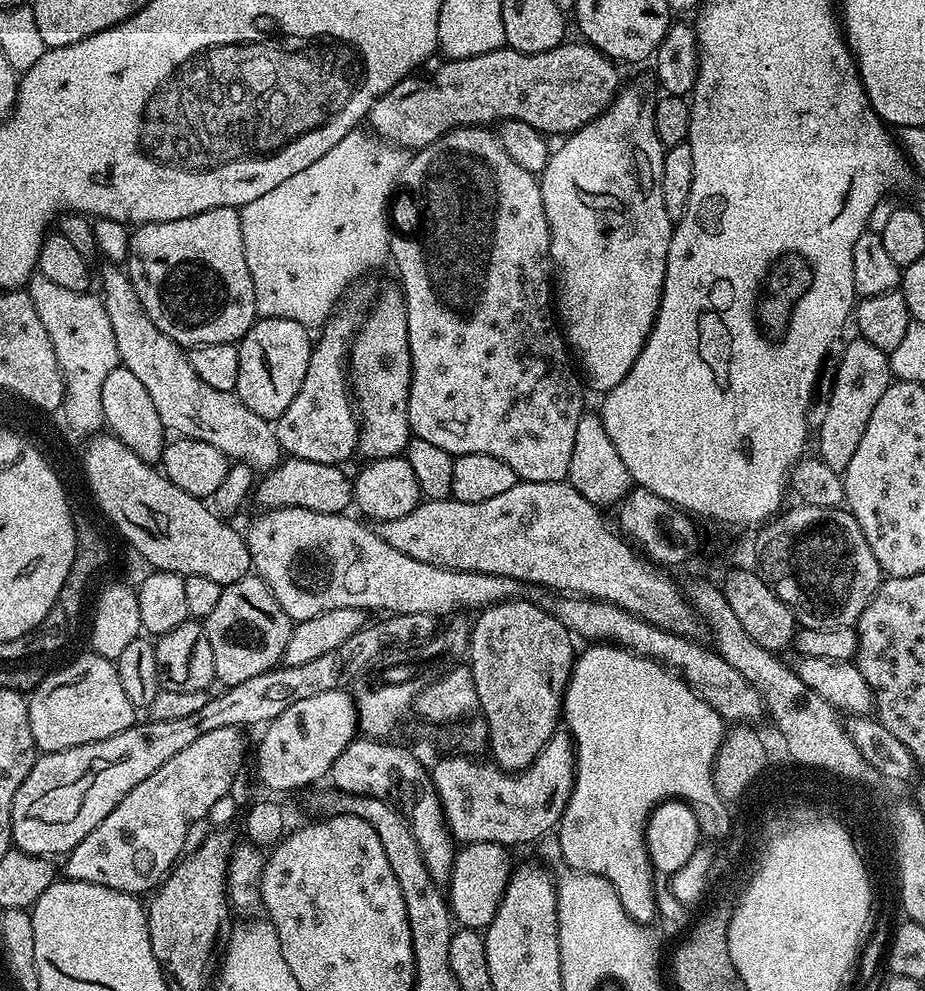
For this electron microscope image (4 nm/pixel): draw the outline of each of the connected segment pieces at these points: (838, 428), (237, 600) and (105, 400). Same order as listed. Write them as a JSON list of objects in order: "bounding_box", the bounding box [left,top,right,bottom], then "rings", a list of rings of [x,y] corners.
[{"bounding_box":[818,338,894,474],"rings":[[[863,338],[855,339],[845,346],[840,356],[840,365],[832,380],[832,393],[828,396],[828,409],[820,424],[818,455],[826,466],[839,474],[846,470],[850,458],[854,458],[854,450],[858,450],[858,442],[862,442],[862,434],[866,434],[870,414],[874,414],[874,406],[878,406],[882,394],[886,394],[894,382],[889,353],[878,350],[878,346]]]},{"bounding_box":[206,574,293,686],"rings":[[[249,574],[227,585],[220,593],[218,606],[206,617],[206,643],[212,648],[212,658],[219,669],[218,680],[224,686],[241,684],[279,665],[284,660],[293,627],[292,617],[284,613],[284,607],[259,575]]]},{"bounding_box":[102,364,166,466],"rings":[[[123,364],[117,365],[102,384],[102,408],[105,425],[128,449],[153,466],[163,459],[166,426],[144,384]]]}]

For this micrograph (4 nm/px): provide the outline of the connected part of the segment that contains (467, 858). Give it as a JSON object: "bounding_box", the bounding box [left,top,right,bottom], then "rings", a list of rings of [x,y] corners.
{"bounding_box":[450,842,514,921],"rings":[[[474,842],[473,844],[463,845],[457,851],[456,861],[452,864],[450,877],[450,889],[452,888],[450,908],[455,915],[457,912],[464,919],[461,921],[492,921],[504,897],[508,879],[512,877],[514,871],[512,856],[508,852],[511,851],[498,842]]]}

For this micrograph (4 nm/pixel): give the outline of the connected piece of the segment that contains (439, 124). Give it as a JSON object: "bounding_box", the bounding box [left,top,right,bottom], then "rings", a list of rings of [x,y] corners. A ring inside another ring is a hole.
{"bounding_box":[367,42,622,150],"rings":[[[565,42],[548,52],[530,53],[501,46],[486,54],[449,59],[444,62],[448,64],[442,65],[429,80],[399,80],[389,92],[376,99],[368,111],[367,119],[388,120],[387,139],[408,150],[422,149],[458,128],[491,125],[491,120],[521,120],[545,134],[577,132],[592,120],[598,119],[612,105],[616,93],[622,88],[620,72],[616,69],[619,67],[603,52],[587,43],[579,43]]]}

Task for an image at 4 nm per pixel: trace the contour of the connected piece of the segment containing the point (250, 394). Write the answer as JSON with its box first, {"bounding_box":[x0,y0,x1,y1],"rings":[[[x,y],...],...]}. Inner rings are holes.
{"bounding_box":[234,318,314,418],"rings":[[[260,318],[238,341],[238,382],[234,392],[241,403],[265,418],[279,418],[294,402],[310,362],[314,347],[309,329],[296,320]]]}

